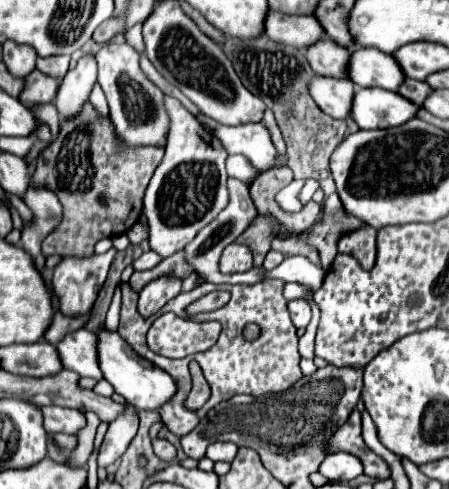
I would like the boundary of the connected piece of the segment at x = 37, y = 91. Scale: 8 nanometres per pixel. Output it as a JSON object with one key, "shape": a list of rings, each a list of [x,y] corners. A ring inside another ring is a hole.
{"shape":[[[34,70],[32,74],[28,74],[28,78],[24,80],[24,90],[20,92],[18,100],[28,106],[30,110],[34,110],[40,104],[52,102],[56,96],[60,82],[56,78],[50,78],[38,70]]]}

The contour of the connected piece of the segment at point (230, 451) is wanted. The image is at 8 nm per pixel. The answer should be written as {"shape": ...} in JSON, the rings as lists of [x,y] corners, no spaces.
{"shape":[[[214,442],[210,448],[208,448],[208,458],[214,460],[214,462],[232,462],[234,456],[238,452],[238,446],[232,444],[232,442]]]}

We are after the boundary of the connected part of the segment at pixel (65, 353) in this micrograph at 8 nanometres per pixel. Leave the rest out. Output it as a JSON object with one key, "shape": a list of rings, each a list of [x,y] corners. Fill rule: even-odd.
{"shape":[[[82,328],[68,334],[68,338],[56,344],[56,350],[60,354],[60,362],[64,368],[74,370],[80,376],[102,380],[96,360],[96,334],[92,334],[90,330]]]}

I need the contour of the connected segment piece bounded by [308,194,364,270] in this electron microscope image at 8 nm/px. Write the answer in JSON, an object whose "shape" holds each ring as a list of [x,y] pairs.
{"shape":[[[332,194],[326,200],[324,218],[318,226],[314,226],[314,232],[308,238],[308,242],[320,252],[324,270],[328,270],[332,266],[334,256],[338,254],[338,248],[336,248],[338,240],[344,234],[354,232],[362,226],[364,226],[364,222],[360,222],[360,218],[352,218],[350,214],[344,214],[344,206],[340,206],[338,194]]]}

